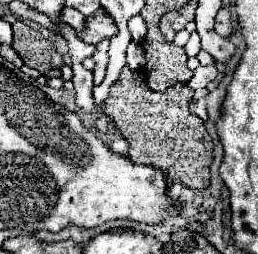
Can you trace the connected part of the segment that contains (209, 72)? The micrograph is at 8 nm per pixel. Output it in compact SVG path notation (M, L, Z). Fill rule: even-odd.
M211 63L211 65L205 65L205 67L197 67L193 71L193 77L189 81L189 87L193 89L199 89L199 87L207 87L207 83L211 83L215 77L217 77L217 67Z

